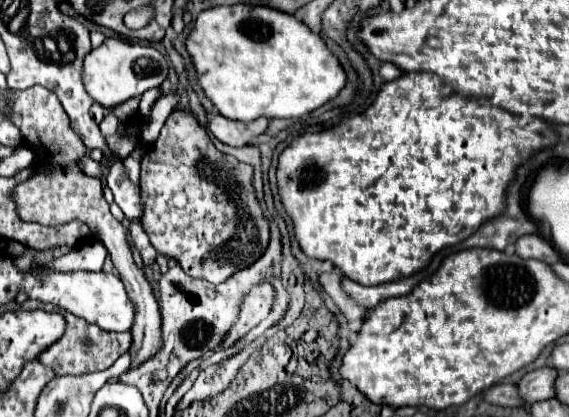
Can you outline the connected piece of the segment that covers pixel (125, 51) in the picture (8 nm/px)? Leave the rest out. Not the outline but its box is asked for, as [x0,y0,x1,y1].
[83,37,167,109]

